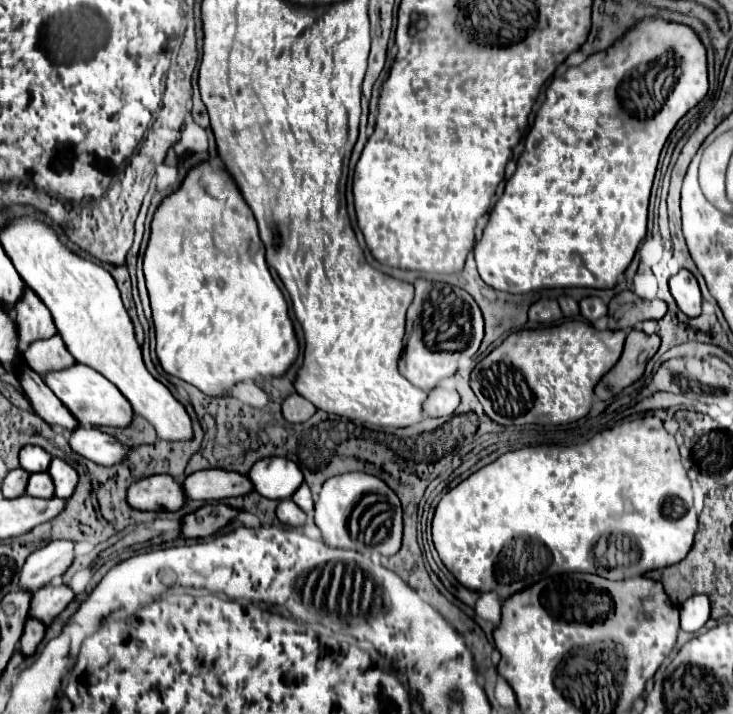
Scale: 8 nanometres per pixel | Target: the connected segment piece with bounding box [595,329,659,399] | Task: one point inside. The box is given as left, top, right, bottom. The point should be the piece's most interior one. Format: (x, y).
(639, 348)

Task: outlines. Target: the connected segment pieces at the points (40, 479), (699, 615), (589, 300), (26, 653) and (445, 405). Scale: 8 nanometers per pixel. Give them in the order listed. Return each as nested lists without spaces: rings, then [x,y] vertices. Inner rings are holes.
[[[33,473],[27,485],[27,495],[49,499],[55,495],[55,485],[49,473]]]
[[[693,595],[681,607],[681,629],[687,633],[699,631],[711,617],[711,601],[707,595]]]
[[[585,297],[581,299],[581,315],[589,323],[595,323],[599,317],[607,315],[607,305],[599,297]]]
[[[29,617],[27,623],[25,623],[25,629],[23,629],[23,637],[19,641],[21,655],[23,657],[33,657],[37,645],[43,639],[43,635],[45,635],[45,625],[41,625],[41,623],[37,623],[37,619]]]
[[[435,387],[427,393],[423,415],[425,417],[451,417],[457,405],[459,405],[459,395],[455,391]]]

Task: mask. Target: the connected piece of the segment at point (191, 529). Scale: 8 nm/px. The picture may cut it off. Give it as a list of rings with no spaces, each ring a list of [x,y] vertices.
[[[207,503],[197,513],[187,515],[183,519],[181,537],[195,537],[195,539],[211,537],[219,529],[227,527],[237,515],[239,515],[239,511],[225,503],[213,503],[213,505]]]

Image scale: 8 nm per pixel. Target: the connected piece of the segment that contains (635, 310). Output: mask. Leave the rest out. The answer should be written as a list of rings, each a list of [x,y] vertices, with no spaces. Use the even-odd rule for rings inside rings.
[[[619,293],[609,301],[609,327],[627,329],[645,319],[661,319],[665,311],[665,301],[643,301],[635,293]]]

